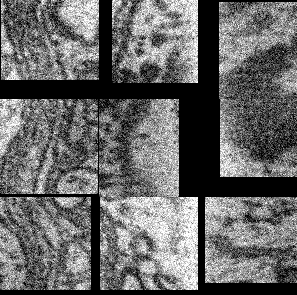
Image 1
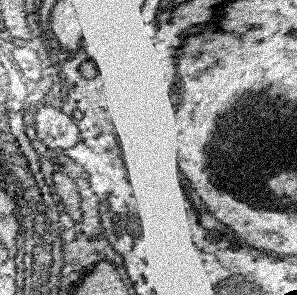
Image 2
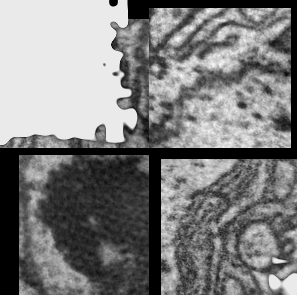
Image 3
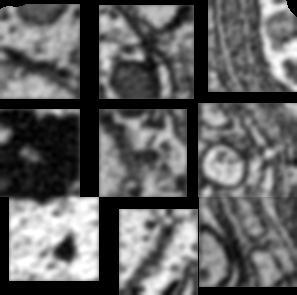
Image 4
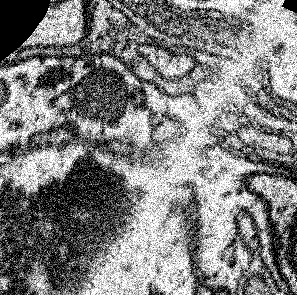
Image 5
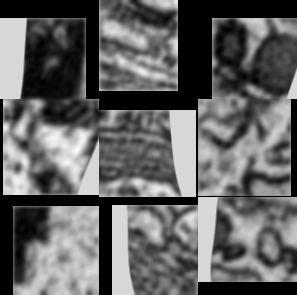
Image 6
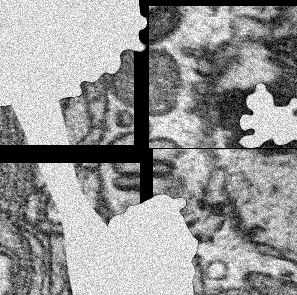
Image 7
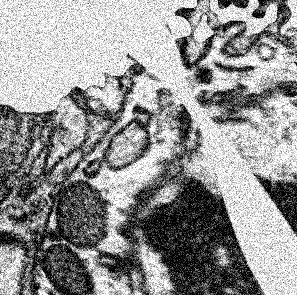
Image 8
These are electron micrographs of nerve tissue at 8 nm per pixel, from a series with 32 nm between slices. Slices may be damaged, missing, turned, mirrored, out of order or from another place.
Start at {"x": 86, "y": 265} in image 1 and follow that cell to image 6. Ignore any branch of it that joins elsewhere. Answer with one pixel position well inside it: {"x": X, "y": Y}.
{"x": 111, "y": 29}

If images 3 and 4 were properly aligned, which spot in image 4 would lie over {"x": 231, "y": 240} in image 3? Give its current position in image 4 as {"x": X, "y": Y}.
{"x": 247, "y": 152}

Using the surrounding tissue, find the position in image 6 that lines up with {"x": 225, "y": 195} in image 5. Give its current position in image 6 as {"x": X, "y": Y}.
{"x": 251, "y": 160}

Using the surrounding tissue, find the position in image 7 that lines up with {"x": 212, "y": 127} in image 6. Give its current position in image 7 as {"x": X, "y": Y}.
{"x": 213, "y": 182}

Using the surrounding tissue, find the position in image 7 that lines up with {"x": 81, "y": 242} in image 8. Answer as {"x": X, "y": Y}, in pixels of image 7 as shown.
{"x": 162, "y": 55}

